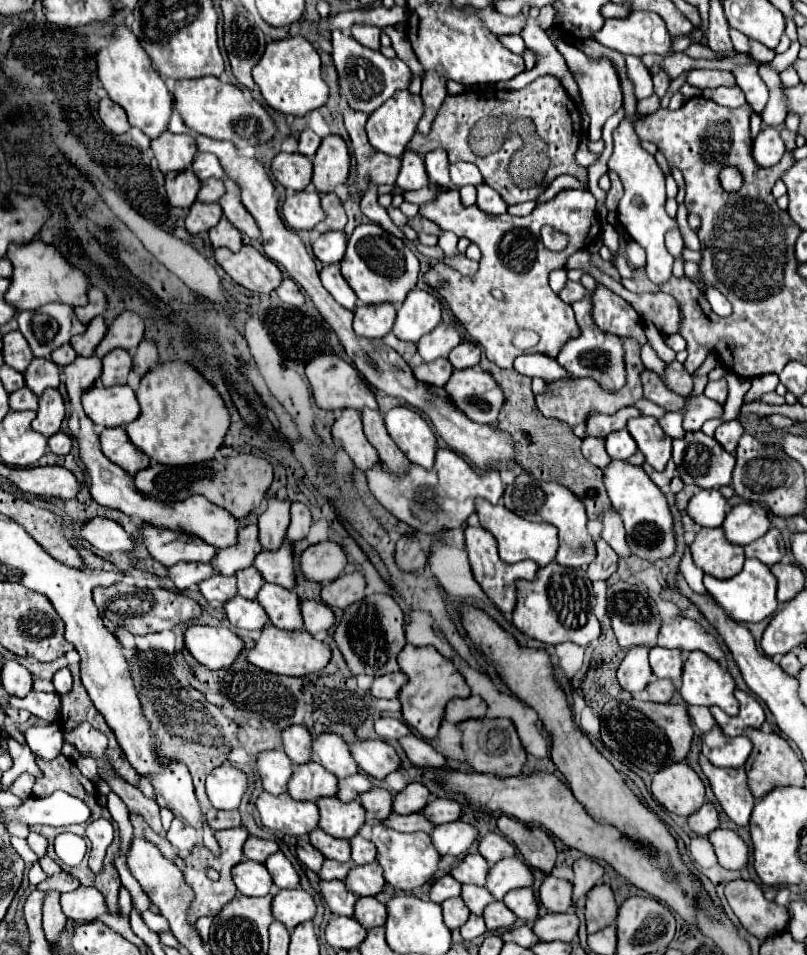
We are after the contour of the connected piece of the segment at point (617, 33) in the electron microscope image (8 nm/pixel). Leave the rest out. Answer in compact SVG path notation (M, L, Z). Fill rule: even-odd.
M632 12L624 20L606 20L594 40L620 54L672 54L672 36L656 12Z

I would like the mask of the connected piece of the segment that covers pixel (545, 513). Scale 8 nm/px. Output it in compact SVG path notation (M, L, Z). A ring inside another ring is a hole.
M520 474L512 484L506 486L506 492L502 496L502 504L522 516L524 520L530 522L550 522L558 528L558 538L560 538L560 548L556 554L556 562L562 566L570 566L570 568L580 568L590 564L596 558L596 546L592 536L586 530L586 510L584 504L570 494L570 490L566 490L566 486L558 486L556 482L542 482L538 478L534 478L532 474Z

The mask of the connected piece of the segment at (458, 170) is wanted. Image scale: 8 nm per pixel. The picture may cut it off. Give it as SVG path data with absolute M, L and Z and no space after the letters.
M456 162L456 164L450 164L450 178L452 178L452 184L456 188L462 188L466 184L480 186L484 182L478 166L472 164L472 162Z

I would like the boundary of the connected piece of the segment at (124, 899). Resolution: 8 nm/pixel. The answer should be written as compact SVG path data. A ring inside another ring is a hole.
M123 886L119 890L118 903L120 906L120 915L129 916L132 909L132 898L128 890Z

